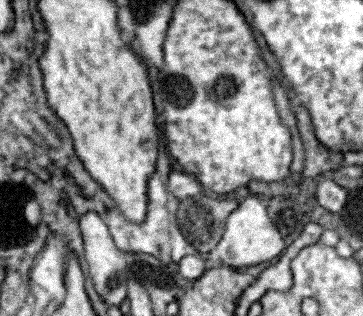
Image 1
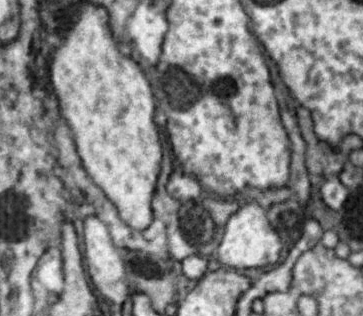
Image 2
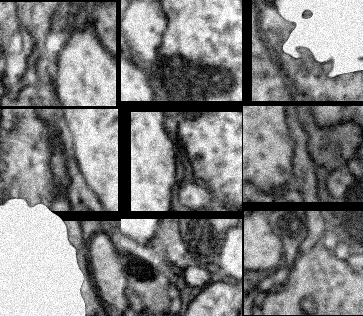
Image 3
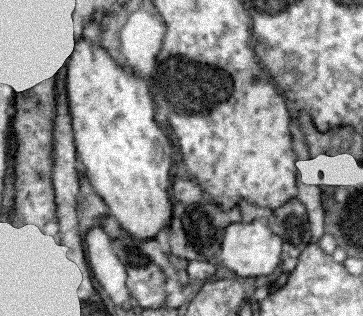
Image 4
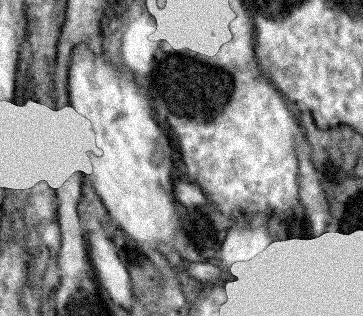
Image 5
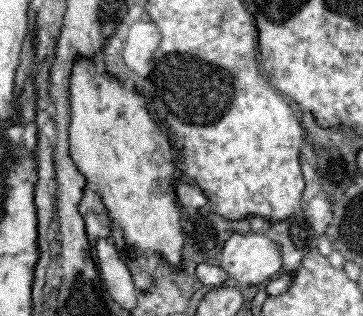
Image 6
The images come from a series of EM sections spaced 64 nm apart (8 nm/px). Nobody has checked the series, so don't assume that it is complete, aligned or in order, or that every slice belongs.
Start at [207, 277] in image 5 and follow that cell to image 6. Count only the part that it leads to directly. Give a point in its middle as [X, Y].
[211, 276]

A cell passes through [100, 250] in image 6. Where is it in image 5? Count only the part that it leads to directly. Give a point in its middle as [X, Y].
[112, 275]

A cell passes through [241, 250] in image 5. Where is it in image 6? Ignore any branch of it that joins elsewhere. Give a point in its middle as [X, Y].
[251, 258]

